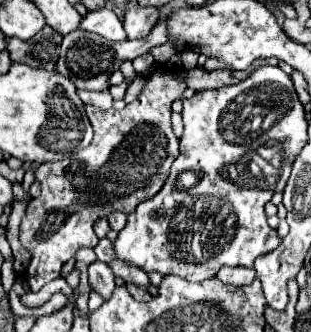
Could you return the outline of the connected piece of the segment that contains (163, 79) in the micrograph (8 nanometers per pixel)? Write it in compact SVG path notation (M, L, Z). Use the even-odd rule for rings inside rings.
M163 71L151 73L139 97L121 111L101 111L93 105L85 105L95 131L91 145L63 161L37 167L35 177L41 183L41 195L27 203L27 213L21 221L21 243L33 255L25 271L25 281L33 293L57 279L65 261L75 257L81 247L93 247L93 223L97 219L117 209L129 215L141 201L161 191L169 177L171 163L179 157L179 139L171 127L171 103L181 97L185 89L187 85L171 71ZM93 189L97 189L97 209L87 199L95 197L91 193Z

